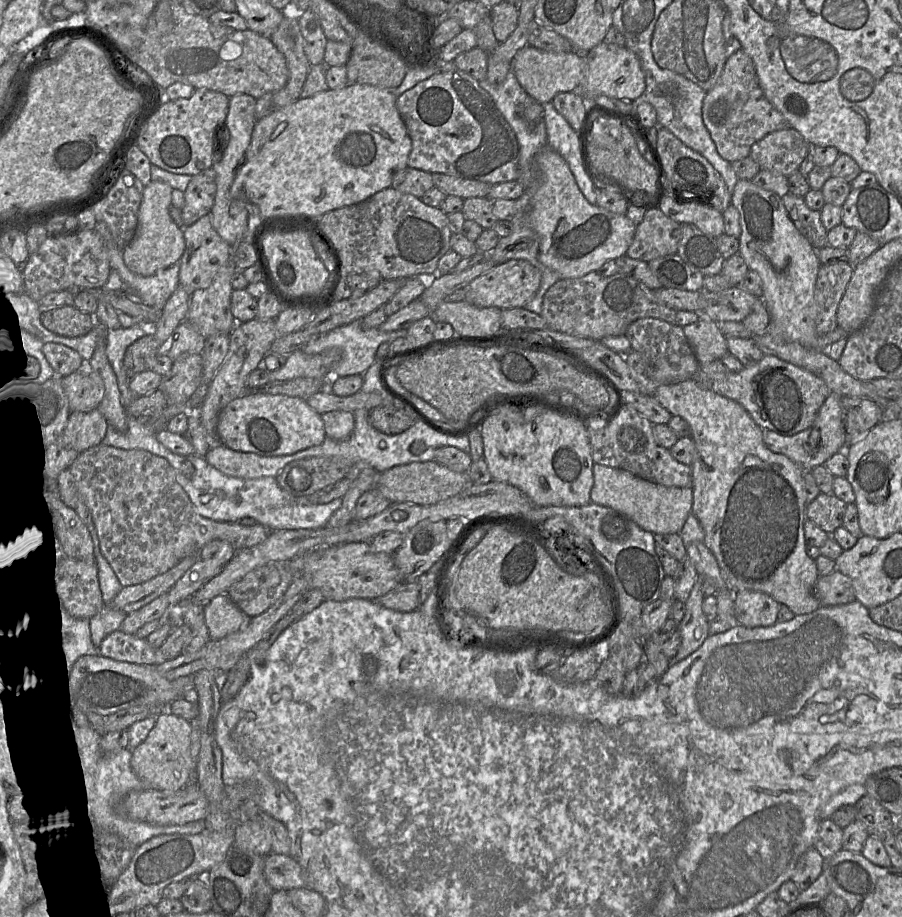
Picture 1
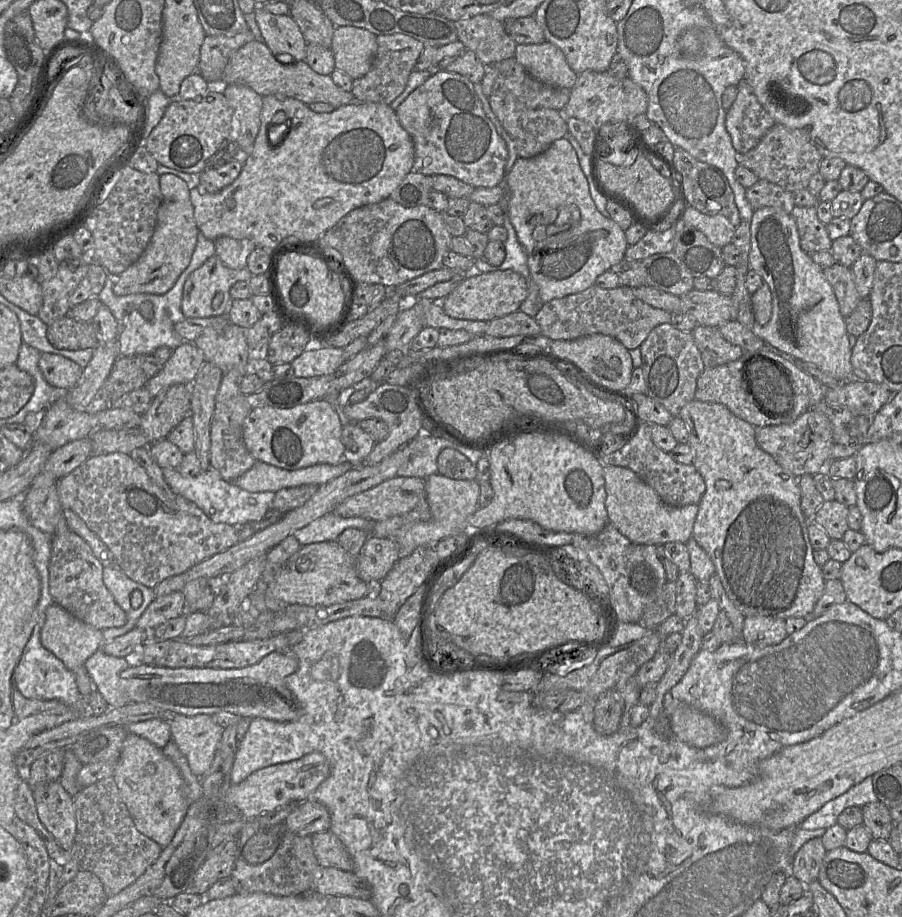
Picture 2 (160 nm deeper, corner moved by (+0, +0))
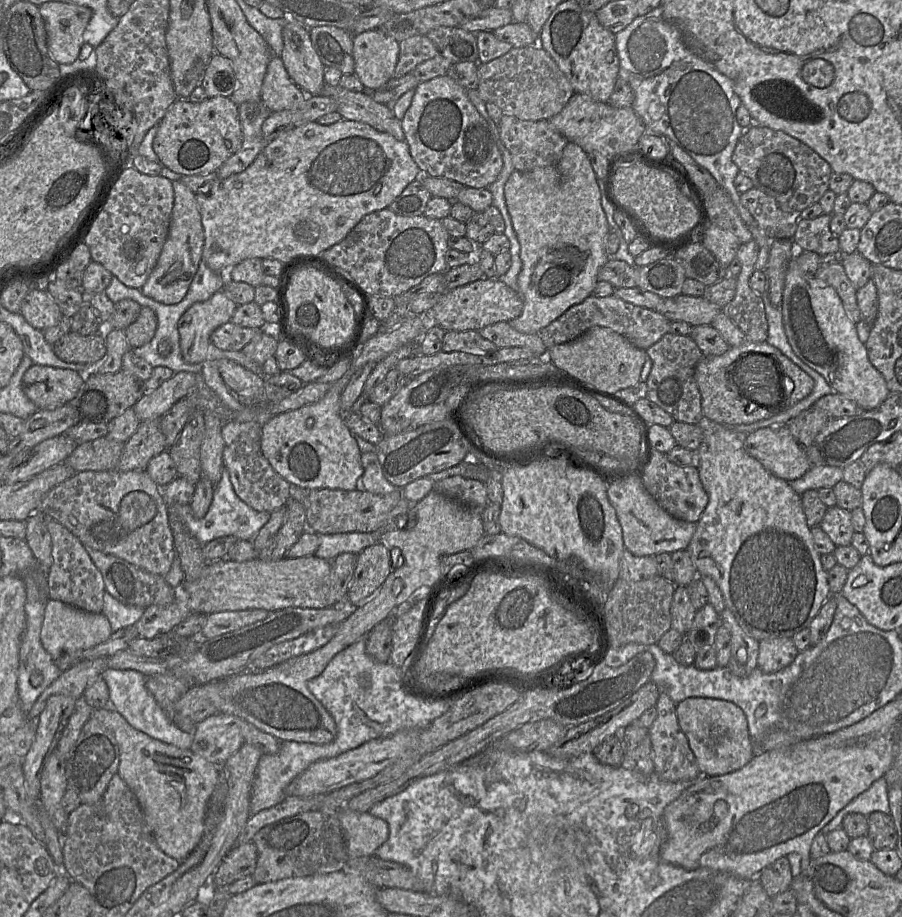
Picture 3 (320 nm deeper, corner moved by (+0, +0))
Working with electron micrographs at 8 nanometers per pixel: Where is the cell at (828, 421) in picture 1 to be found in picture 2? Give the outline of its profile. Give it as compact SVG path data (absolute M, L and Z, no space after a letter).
M808 410L793 423L755 428L758 446L770 454L785 470L796 477L826 471L832 460L832 426L829 419L815 410Z

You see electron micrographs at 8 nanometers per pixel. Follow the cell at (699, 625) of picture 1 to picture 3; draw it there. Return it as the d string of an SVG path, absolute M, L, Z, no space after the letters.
M660 692L656 702L657 715L648 729L653 750L655 773L663 781L696 781L701 777L701 771L689 746L688 739L679 726L676 705L667 693Z

